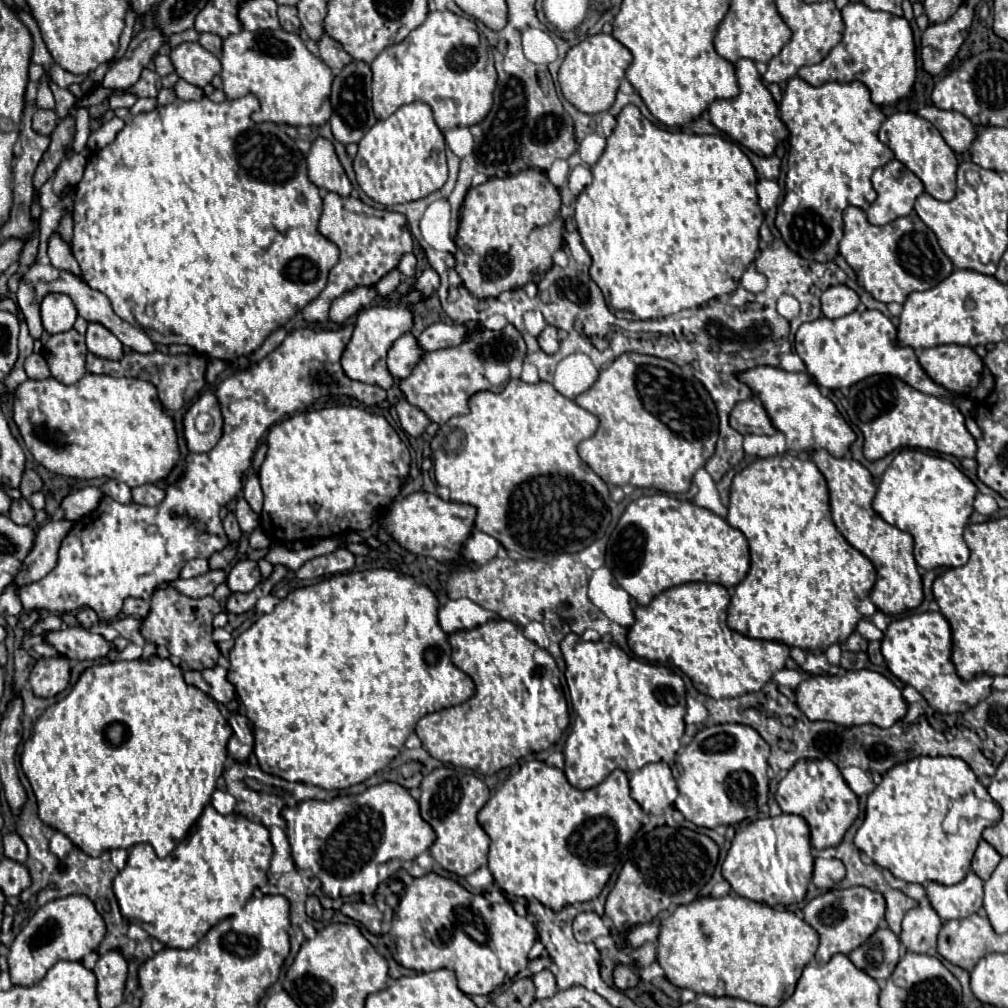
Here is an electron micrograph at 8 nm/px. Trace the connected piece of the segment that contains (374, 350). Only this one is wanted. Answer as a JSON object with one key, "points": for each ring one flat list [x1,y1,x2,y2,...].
{"points":[[371,306,369,310,361,310,355,322,355,332,351,336,351,342,347,344,343,358,341,358,345,374,351,380,359,380,359,382,389,390,395,384,395,380,387,368,387,352,391,344,399,336,407,334,411,328,413,328,413,316,393,316,393,310,383,312,383,306]]}

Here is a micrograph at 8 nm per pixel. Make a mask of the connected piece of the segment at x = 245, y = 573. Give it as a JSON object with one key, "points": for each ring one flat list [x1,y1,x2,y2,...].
{"points":[[239,560,227,574,231,592,251,592,261,582,261,572,255,560]]}

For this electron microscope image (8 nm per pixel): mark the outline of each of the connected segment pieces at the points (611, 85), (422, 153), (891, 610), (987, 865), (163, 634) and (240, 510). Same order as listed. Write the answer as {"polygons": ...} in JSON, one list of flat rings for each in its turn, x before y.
{"polygons":[[[595,34,587,36,583,42,575,44,561,68,559,68,559,86,565,96,577,110,585,114,599,114,613,106,619,82,625,78,625,70,631,64,631,52,613,36,609,34]],[[411,102,393,112,387,120,379,120,359,142,359,152,353,160,359,188,375,202,383,206,395,206,403,202,413,202,429,196,447,182,447,161,445,138,433,120,433,110,425,102]],[[819,450,811,458,827,480,831,494,831,514,837,530,847,538,853,548,863,552,877,570,877,582,871,590,871,602,889,616,917,608,923,602,923,582,919,566,913,558,913,536,899,530,897,526,887,524,873,510,871,502,875,498,877,486,873,484,871,472,859,462,851,458,835,458,827,450]],[[981,840,979,846,977,846,977,852,975,852,975,856,973,856,971,868,973,868,973,872,975,872,981,880,987,880,987,878,993,874,995,866,999,864,999,860,1001,860,999,852,997,852,991,844,987,844,985,840]],[[163,586,155,590,151,598,151,612,143,620,141,632,153,644,165,646,171,656,181,658,181,662,187,664,189,670,207,670,217,664,217,658,221,654,217,644,211,638,211,632,213,632,211,620,219,612,221,612,221,604,213,596,195,600,195,598,187,598,179,594,171,586]],[[243,497,237,500,235,512,242,532,250,533,259,527,259,515,251,510,249,504]]]}

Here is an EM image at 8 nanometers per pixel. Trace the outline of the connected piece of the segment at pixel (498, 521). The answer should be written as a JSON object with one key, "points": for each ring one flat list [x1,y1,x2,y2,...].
{"points":[[509,380,507,386,503,388,503,392,495,394,495,392,479,392,469,400,469,408,471,412,467,416,455,416,449,422,445,422,441,426,441,430,437,432,437,436,431,440,431,450,433,450,433,464,435,464,435,480,439,486,447,486,451,490,451,500,459,502,459,504,471,504,477,508,477,520,475,520,475,528,483,530,485,534,491,534,495,540,499,540,503,544,505,550,517,552,523,558,543,558,547,554,563,554,563,552,579,552,583,548,587,548,589,544,593,544,595,540,599,540,605,530,607,530,607,508,609,508,609,490,607,484,579,458,577,454,577,446,579,442,591,438,599,426,597,416,593,416,591,412,583,410,581,406,577,406,573,400,561,396,549,382,539,382,539,384,525,384,523,380]]}

